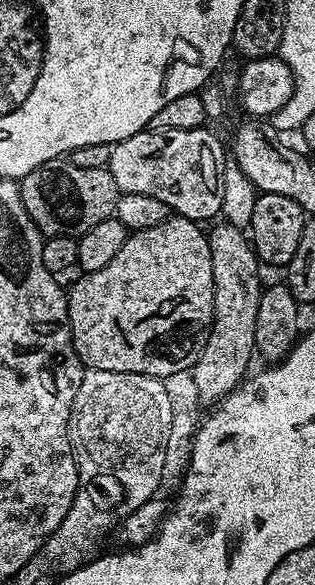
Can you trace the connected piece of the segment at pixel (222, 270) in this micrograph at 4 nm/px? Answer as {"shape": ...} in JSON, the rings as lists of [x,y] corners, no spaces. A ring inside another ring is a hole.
{"shape":[[[219,221],[207,235],[207,244],[213,265],[213,321],[205,349],[195,362],[193,378],[197,381],[200,404],[218,404],[229,392],[242,384],[248,374],[247,366],[256,354],[254,329],[257,326],[257,309],[261,292],[259,270],[261,264],[255,256],[251,240],[241,228]]]}

